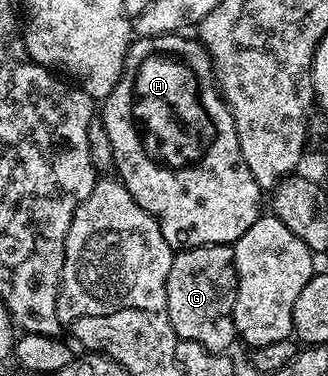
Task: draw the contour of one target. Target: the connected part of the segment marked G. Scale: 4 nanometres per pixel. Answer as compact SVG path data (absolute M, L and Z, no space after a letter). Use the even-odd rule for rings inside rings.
M212 244L211 246L197 246L177 251L172 268L168 272L166 295L168 296L168 316L172 320L174 333L181 341L204 344L204 348L219 352L231 349L229 346L236 342L234 305L238 295L238 273L234 263L233 245Z

